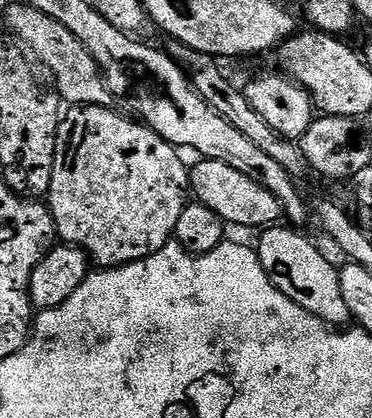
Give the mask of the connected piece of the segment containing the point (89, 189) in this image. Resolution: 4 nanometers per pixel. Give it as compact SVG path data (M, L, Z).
M76 106L67 111L58 123L52 184L48 195L57 237L63 243L79 246L98 268L123 266L160 252L160 248L174 238L176 220L180 220L180 212L184 212L188 204L190 172L187 163L182 163L183 155L155 130L148 129L141 121L117 109Z

